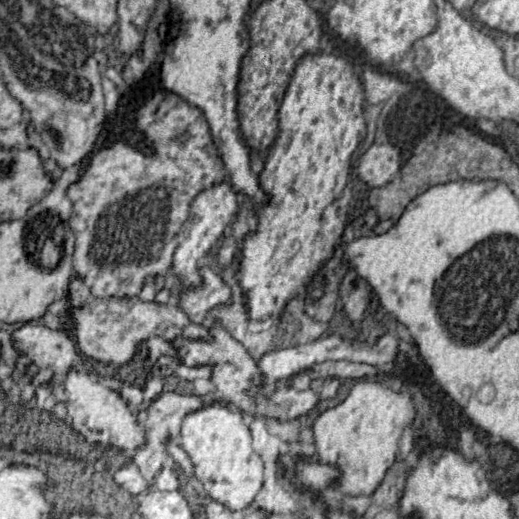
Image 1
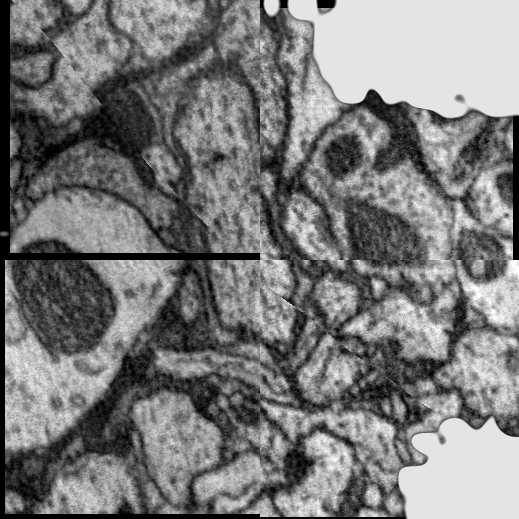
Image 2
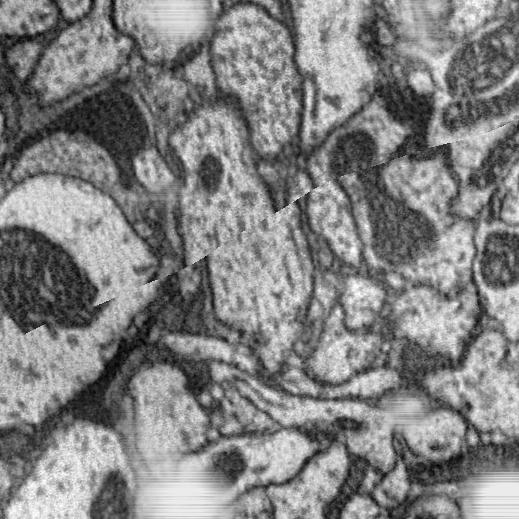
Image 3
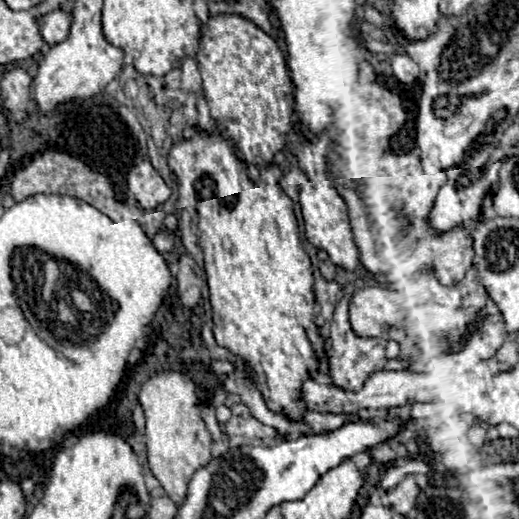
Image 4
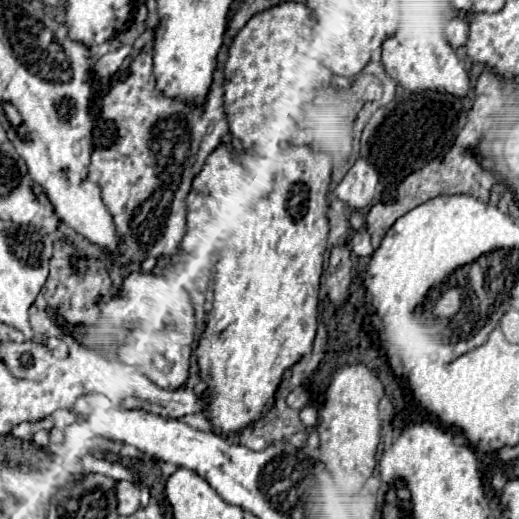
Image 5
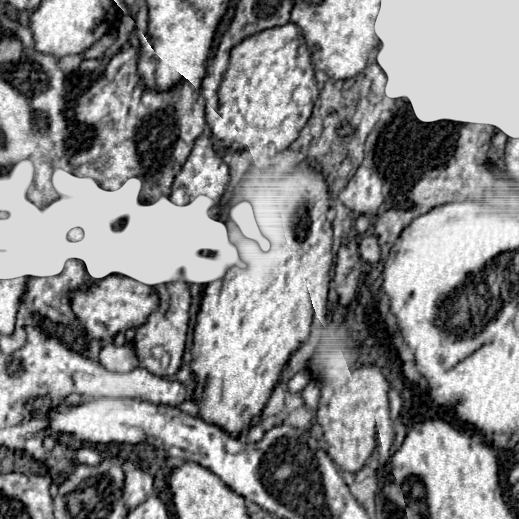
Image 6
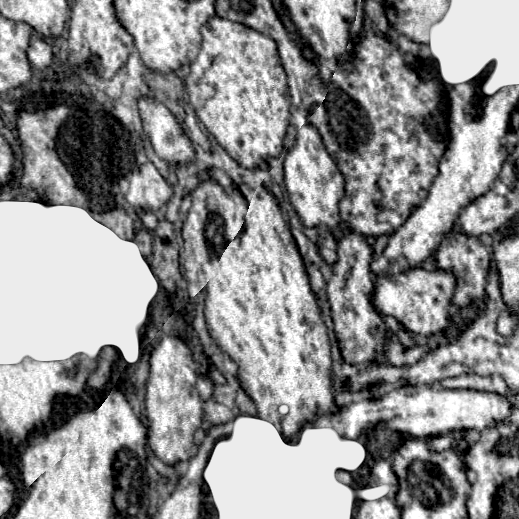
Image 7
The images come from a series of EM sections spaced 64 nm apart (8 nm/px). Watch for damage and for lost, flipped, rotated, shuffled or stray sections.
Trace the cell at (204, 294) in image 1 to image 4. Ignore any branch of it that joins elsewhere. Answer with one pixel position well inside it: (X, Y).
(372, 309)

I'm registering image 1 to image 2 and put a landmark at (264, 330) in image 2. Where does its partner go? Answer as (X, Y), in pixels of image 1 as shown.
(275, 312)

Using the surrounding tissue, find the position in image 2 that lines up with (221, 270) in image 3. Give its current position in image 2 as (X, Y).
(221, 284)

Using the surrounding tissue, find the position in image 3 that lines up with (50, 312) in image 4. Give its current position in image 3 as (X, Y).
(27, 294)

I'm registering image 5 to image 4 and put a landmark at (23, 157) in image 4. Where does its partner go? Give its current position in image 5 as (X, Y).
(482, 156)

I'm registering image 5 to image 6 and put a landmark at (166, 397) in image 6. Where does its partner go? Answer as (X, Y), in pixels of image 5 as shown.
(167, 407)

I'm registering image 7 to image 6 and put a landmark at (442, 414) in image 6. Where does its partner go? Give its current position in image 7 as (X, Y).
(78, 415)

